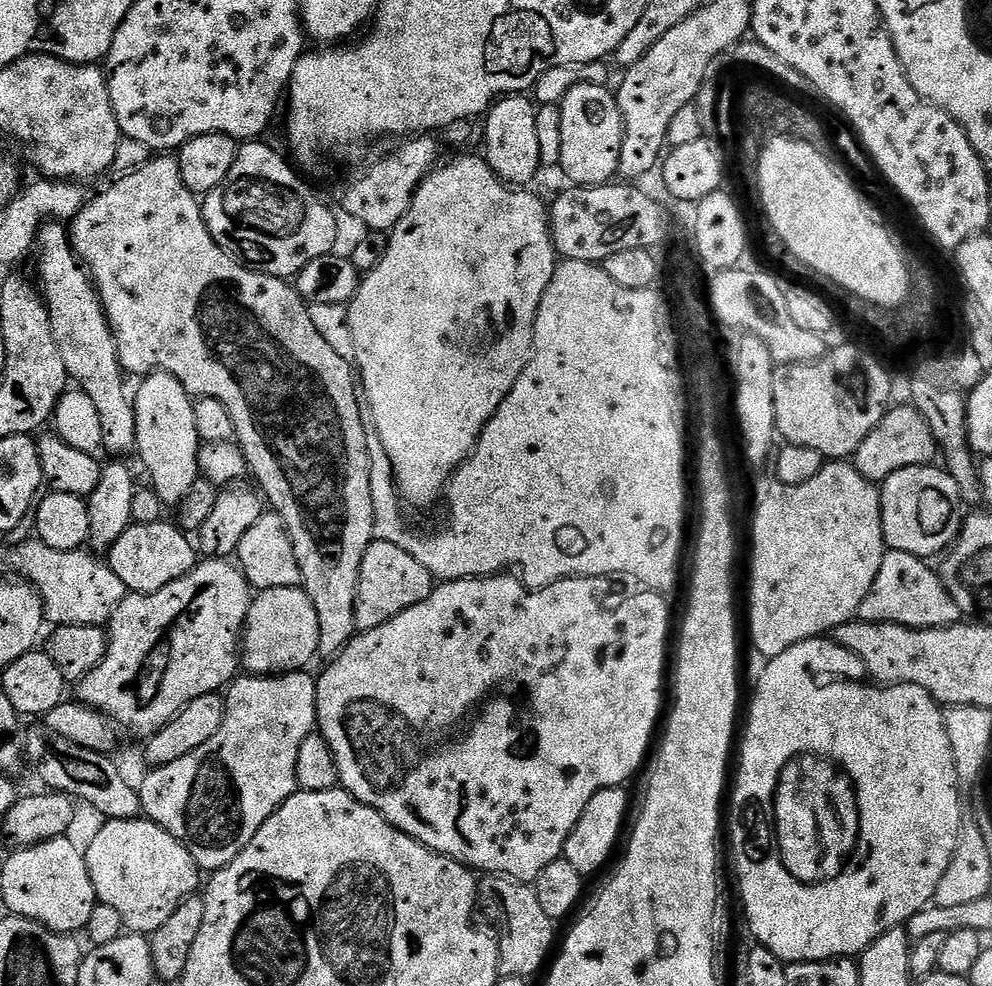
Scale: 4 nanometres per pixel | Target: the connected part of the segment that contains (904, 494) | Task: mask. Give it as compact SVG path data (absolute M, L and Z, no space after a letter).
M931 464L903 467L880 485L883 538L891 551L933 559L945 553L960 535L962 501L956 480L943 467Z

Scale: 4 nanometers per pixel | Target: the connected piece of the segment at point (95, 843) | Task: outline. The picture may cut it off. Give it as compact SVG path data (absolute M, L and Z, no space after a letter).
M104 820L101 825L88 848L86 844L83 849L97 901L118 910L129 933L156 932L184 899L197 895L201 887L200 865L178 838L152 820Z

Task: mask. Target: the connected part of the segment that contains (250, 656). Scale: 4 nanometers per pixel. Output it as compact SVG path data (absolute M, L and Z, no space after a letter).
M303 587L299 588L265 588L255 593L252 601L252 609L248 612L246 627L242 633L242 664L251 675L254 676L278 676L282 672L298 672L309 667L312 659L317 659L320 650L320 627L318 626L318 610L314 610L314 602L304 592Z

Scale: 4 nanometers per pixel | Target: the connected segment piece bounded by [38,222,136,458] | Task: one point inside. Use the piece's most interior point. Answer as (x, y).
(80, 327)

